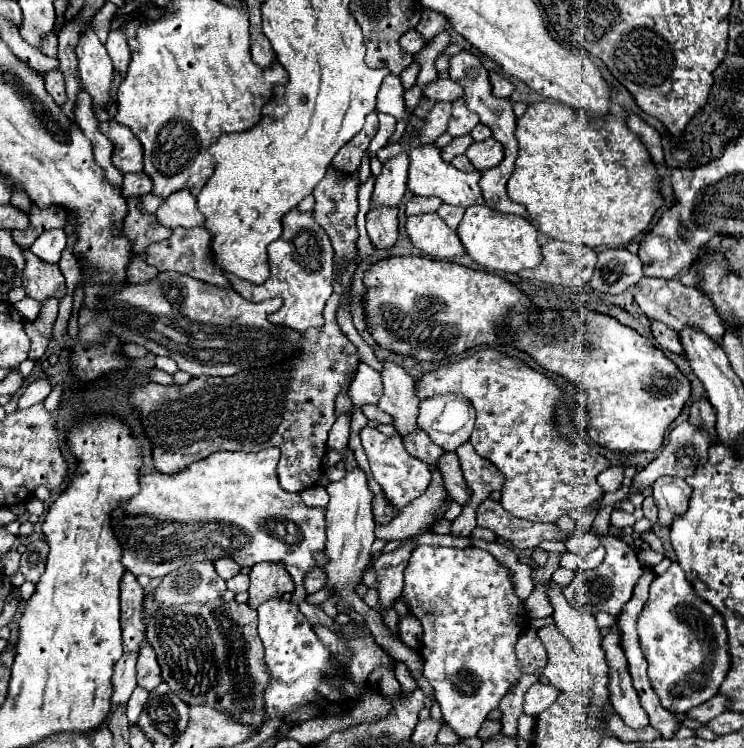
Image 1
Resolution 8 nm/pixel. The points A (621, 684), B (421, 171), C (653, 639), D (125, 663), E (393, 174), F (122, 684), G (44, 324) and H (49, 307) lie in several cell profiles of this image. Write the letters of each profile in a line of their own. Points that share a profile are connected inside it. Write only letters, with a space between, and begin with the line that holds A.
A
B
C
D F
E
G H

